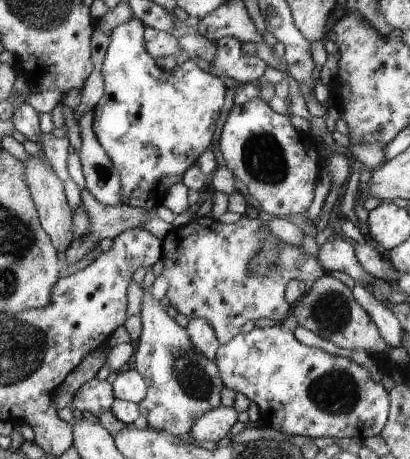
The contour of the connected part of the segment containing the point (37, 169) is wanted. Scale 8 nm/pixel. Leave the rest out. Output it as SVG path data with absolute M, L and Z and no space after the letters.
M30 155L24 161L24 179L26 179L32 201L39 213L42 229L50 237L56 251L65 254L75 237L74 227L72 227L74 225L73 211L68 207L68 200L64 193L65 182L56 175L56 172L50 166L40 155Z

